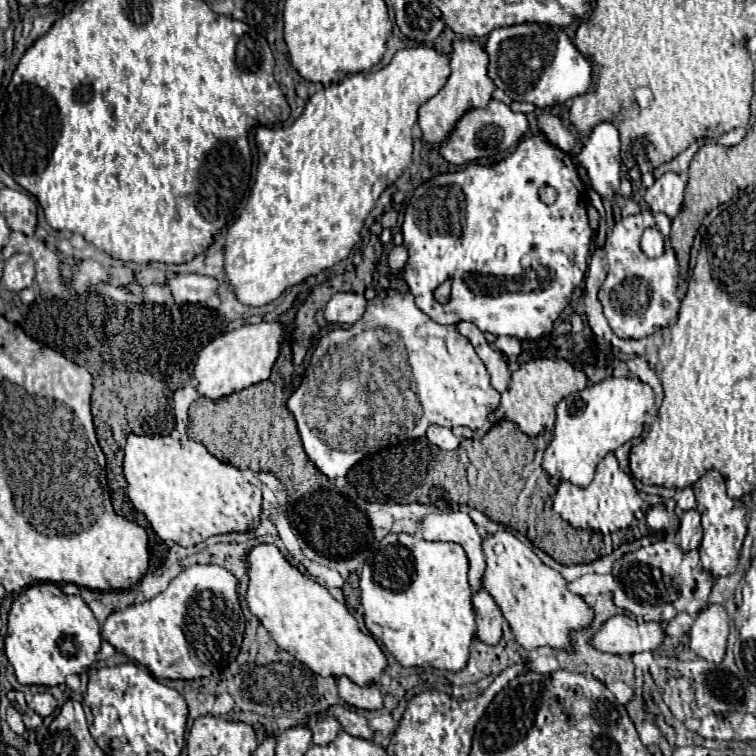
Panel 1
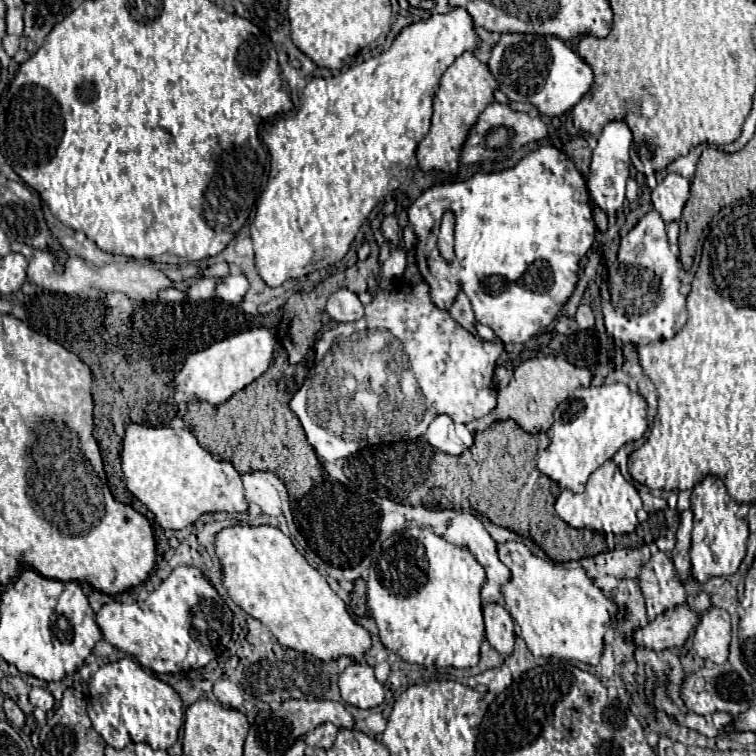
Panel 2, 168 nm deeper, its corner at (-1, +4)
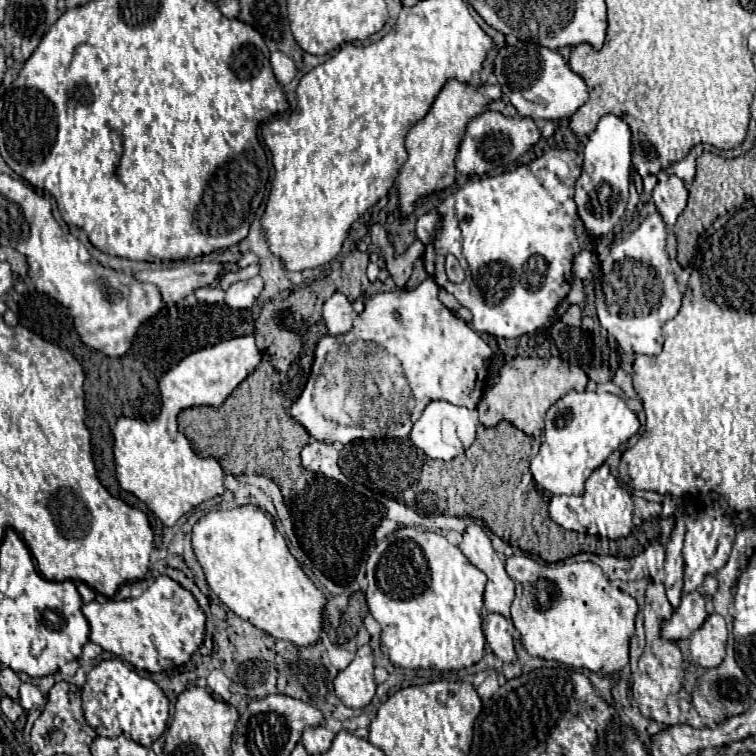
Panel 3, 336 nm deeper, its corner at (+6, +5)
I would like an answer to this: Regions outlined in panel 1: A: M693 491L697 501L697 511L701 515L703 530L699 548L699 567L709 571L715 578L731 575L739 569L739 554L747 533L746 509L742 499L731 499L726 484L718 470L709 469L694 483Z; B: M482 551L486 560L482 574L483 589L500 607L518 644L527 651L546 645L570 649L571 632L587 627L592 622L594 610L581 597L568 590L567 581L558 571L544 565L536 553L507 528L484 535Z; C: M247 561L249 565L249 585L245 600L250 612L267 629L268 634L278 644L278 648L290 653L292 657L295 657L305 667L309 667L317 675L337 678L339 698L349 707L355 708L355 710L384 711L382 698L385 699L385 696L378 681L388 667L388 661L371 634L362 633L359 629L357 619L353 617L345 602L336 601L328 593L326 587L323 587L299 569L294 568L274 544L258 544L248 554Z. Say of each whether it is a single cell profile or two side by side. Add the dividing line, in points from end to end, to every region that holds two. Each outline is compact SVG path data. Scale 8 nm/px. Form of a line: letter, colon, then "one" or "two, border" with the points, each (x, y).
A: one
B: one
C: two, border (337, 678), (345, 675), (361, 686), (370, 684), (378, 686)

